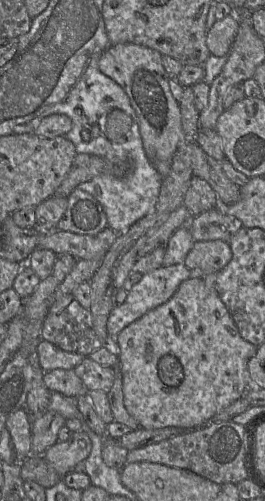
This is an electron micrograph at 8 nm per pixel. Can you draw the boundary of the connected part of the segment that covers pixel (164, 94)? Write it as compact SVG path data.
M132 43L110 45L101 55L98 67L128 95L139 120L146 155L159 174L162 177L167 176L173 155L184 142L185 136L180 106L171 93L170 78L163 67L162 55L154 49Z

